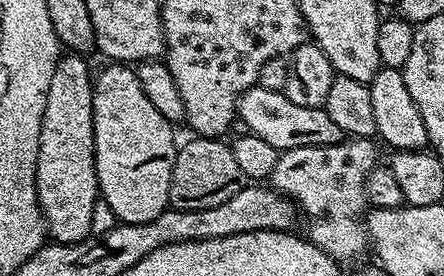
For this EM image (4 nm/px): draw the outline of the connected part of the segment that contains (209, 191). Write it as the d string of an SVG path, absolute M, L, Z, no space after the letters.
M194 136L181 150L174 152L171 157L169 170L169 205L174 209L187 211L203 211L207 207L219 207L219 203L227 203L231 195L235 195L247 183L239 163L235 159L232 148L224 145L224 140L215 137Z

